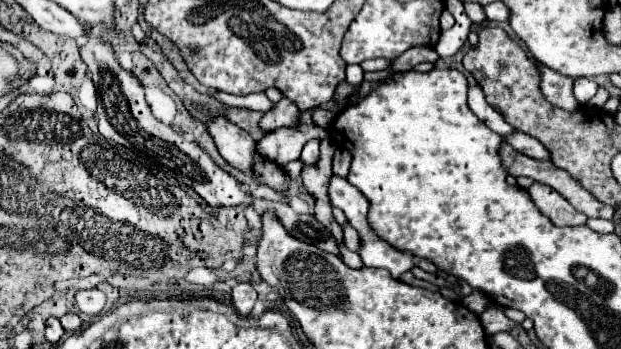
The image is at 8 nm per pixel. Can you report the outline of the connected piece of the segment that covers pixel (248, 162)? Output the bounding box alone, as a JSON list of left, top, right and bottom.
[207,116,255,174]

